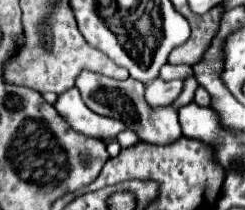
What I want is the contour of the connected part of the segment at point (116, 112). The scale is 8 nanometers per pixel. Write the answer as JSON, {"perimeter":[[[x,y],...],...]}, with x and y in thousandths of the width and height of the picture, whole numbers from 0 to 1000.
{"perimeter":[[[339,338],[314,376],[314,424],[331,433],[331,462],[347,481],[347,500],[429,557],[469,557],[469,567],[502,567],[527,614],[543,614],[584,671],[624,681],[624,690],[690,690],[706,671],[722,671],[747,624],[731,595],[722,519],[731,505],[755,500],[788,476],[800,424],[812,400],[796,362],[776,362],[751,381],[751,410],[731,467],[690,510],[649,510],[649,519],[616,519],[608,500],[592,500],[584,443],[592,443],[592,405],[551,386],[551,376],[510,376],[510,386],[478,386],[404,348],[371,348],[371,338]]]}

